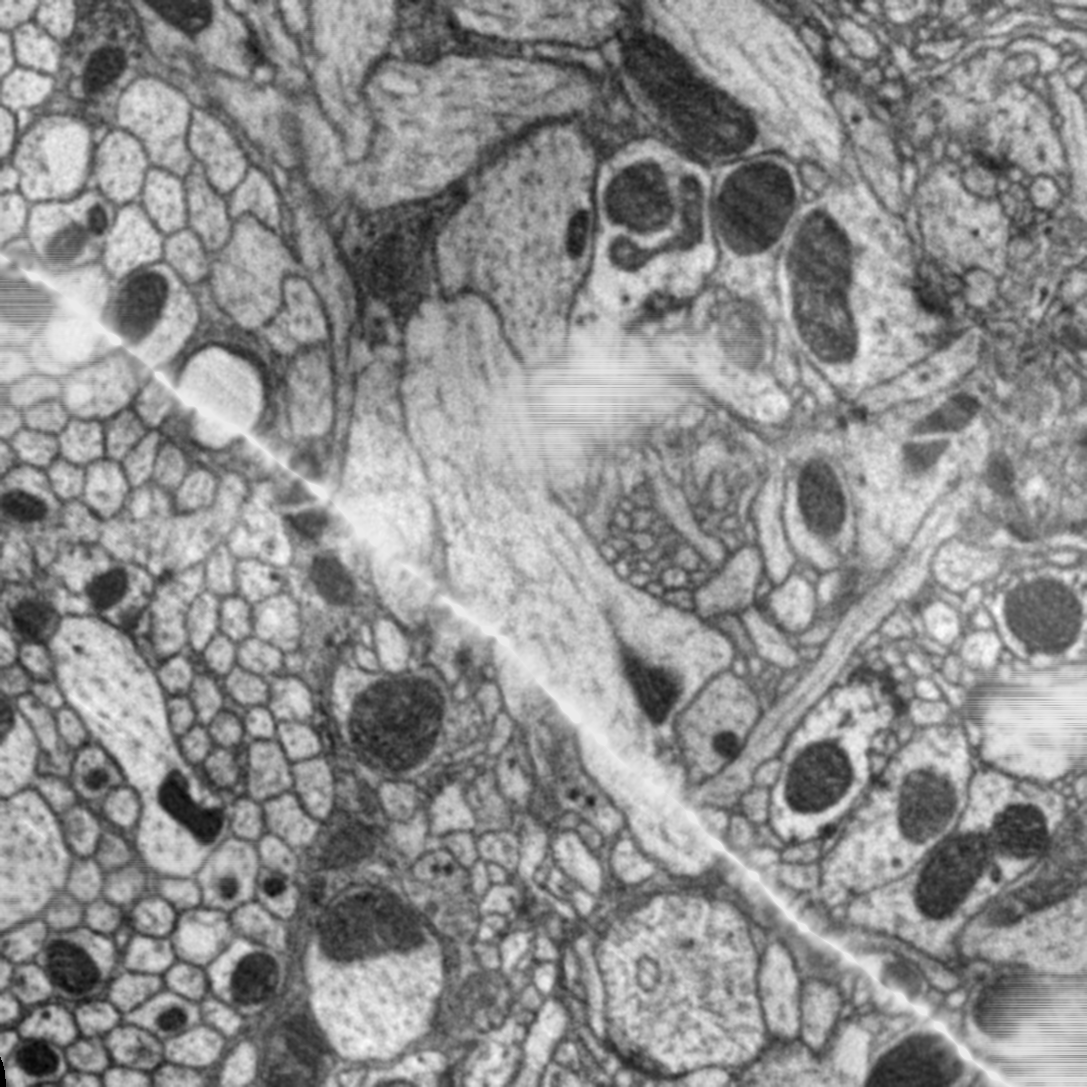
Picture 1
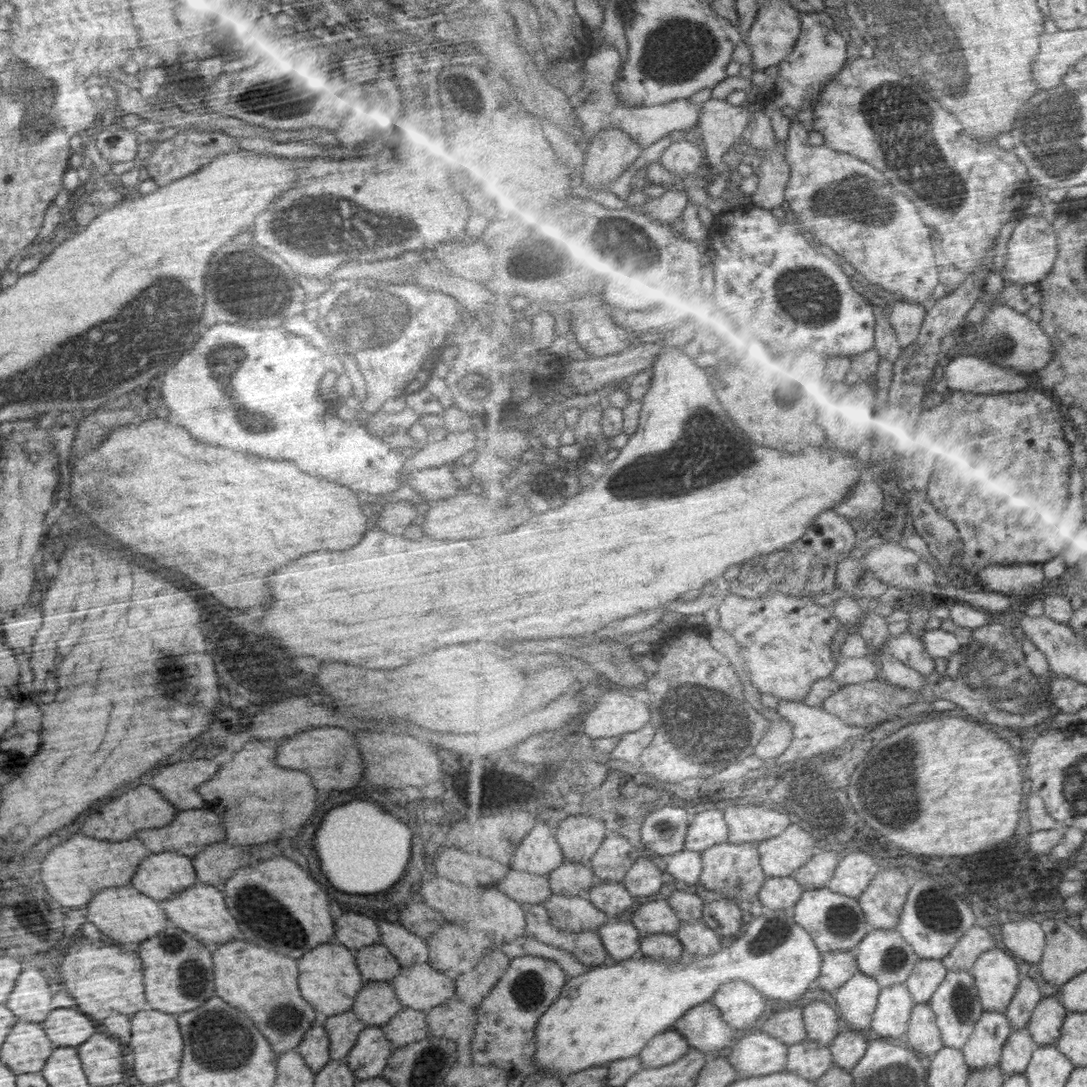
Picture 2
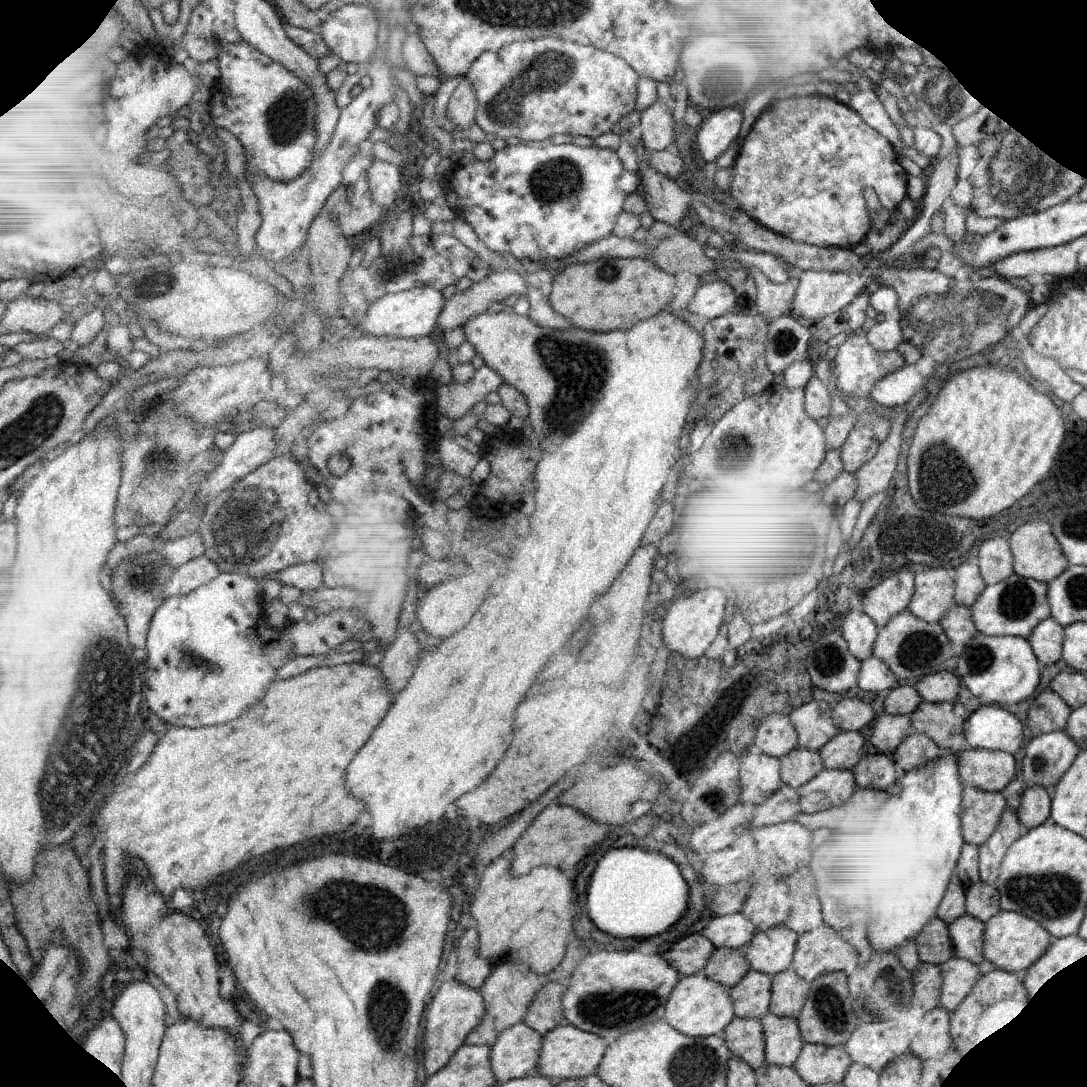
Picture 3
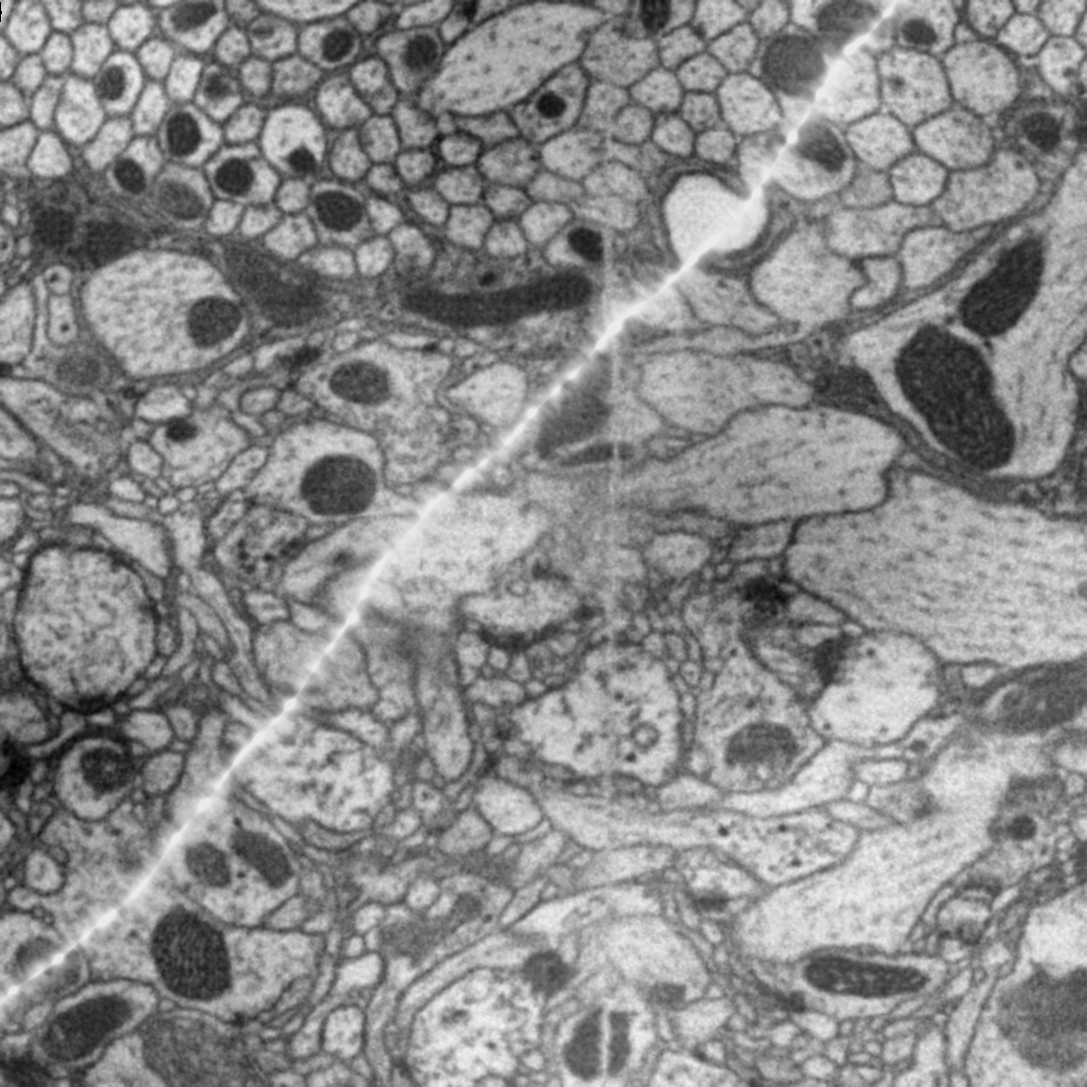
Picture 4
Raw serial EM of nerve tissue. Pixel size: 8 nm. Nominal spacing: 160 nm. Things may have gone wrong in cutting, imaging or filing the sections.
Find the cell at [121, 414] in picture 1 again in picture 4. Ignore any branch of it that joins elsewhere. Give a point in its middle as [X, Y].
[703, 110]

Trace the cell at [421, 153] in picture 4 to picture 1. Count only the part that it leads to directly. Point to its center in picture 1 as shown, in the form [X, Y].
[207, 699]

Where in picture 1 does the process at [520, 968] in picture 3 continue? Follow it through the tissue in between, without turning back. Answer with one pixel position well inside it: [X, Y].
[208, 213]

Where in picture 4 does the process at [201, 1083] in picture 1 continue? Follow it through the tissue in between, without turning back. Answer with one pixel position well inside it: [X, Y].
[43, 104]

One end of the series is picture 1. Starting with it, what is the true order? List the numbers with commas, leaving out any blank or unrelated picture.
1, 2, 3, 4

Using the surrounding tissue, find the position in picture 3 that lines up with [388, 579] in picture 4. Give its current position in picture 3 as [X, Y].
[628, 401]

